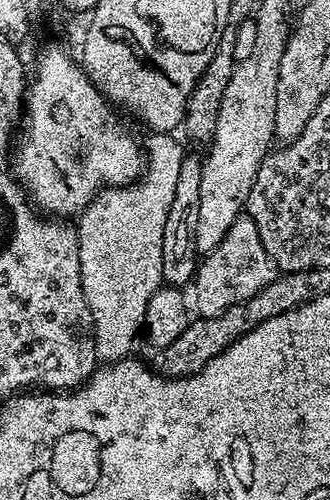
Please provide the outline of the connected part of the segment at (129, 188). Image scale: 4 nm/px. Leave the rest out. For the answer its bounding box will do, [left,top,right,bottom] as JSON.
[76,133,184,361]

